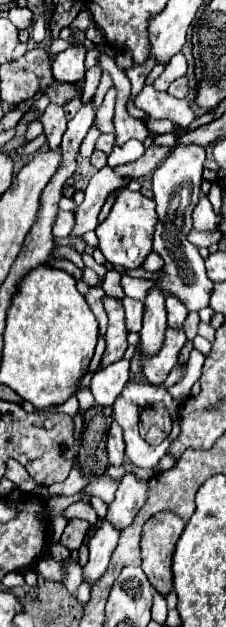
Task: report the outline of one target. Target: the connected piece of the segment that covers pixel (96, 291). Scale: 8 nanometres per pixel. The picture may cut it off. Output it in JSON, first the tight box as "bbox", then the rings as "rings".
{"bbox":[86,287,108,333],"rings":[[[90,287],[90,291],[86,293],[86,301],[88,301],[88,305],[90,305],[92,313],[94,313],[94,315],[96,315],[96,319],[98,319],[100,333],[106,333],[108,315],[106,315],[106,311],[104,311],[102,299],[104,299],[104,289],[100,289],[100,287]]]}

